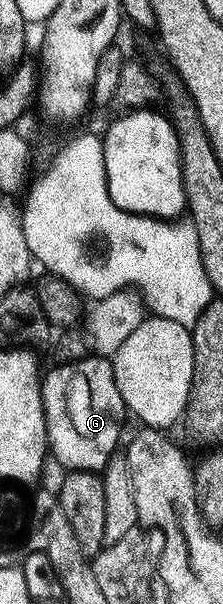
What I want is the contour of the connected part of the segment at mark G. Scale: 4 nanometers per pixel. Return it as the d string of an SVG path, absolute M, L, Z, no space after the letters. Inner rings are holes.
M89 354L82 360L60 362L55 366L57 368L52 368L49 372L47 369L43 373L40 385L51 459L56 459L64 470L99 473L100 468L106 467L108 459L115 454L116 447L119 444L121 447L120 431L124 428L124 416L126 417L126 407L115 381L112 360Z

